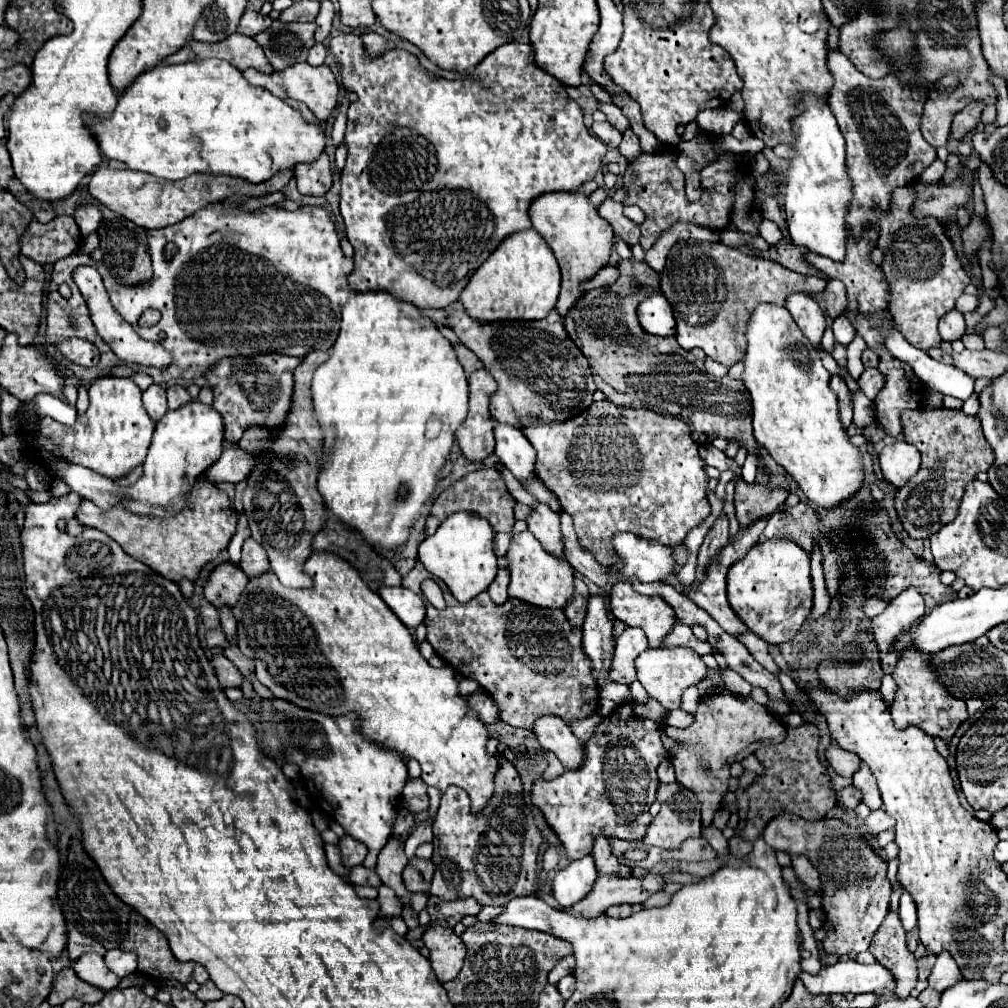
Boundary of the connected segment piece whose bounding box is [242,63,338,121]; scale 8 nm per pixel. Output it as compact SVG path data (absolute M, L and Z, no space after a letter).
M294 63L288 65L282 71L272 71L272 73L260 73L256 69L246 69L242 71L244 77L248 81L252 81L252 85L264 87L268 91L272 91L276 97L282 99L296 99L300 103L306 103L308 109L318 117L318 121L324 121L330 117L334 105L336 105L336 95L338 95L338 81L334 77L334 73L330 71L328 65L320 65L320 67L312 67L308 63Z

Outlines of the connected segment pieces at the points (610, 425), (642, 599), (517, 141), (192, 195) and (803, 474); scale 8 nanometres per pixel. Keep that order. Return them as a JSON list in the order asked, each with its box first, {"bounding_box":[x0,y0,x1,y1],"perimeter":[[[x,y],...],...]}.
[{"bounding_box":[522,401,710,567],"perimeter":[[[598,401],[566,421],[548,423],[542,417],[528,417],[522,433],[538,453],[534,463],[536,475],[558,497],[562,509],[572,515],[580,547],[592,553],[604,567],[616,563],[610,545],[614,531],[630,531],[638,537],[676,547],[710,515],[710,503],[706,499],[708,475],[702,471],[704,461],[698,455],[698,445],[690,437],[690,427],[678,417],[660,415],[644,407],[632,409]]]},{"bounding_box":[610,581,676,647],"perimeter":[[[626,581],[614,583],[610,591],[610,613],[630,627],[644,629],[650,647],[660,647],[662,637],[676,623],[676,615],[664,599],[640,595]]]},{"bounding_box":[328,33,608,309],"perimeter":[[[354,33],[334,35],[330,39],[328,49],[338,61],[342,85],[348,91],[354,91],[358,95],[356,103],[352,103],[348,109],[348,127],[344,135],[344,143],[348,147],[348,159],[340,175],[340,213],[346,225],[346,237],[354,247],[354,271],[352,275],[348,275],[348,283],[358,293],[384,291],[416,307],[446,309],[450,303],[458,301],[458,295],[466,287],[472,273],[484,263],[484,259],[498,247],[498,243],[506,235],[530,227],[528,205],[534,197],[538,197],[540,193],[548,193],[548,191],[578,191],[578,187],[584,181],[594,179],[606,155],[608,147],[600,139],[588,133],[586,125],[582,123],[582,111],[566,95],[564,85],[556,77],[544,73],[542,69],[538,69],[534,63],[528,61],[530,45],[526,43],[502,45],[484,59],[484,71],[474,69],[472,77],[464,81],[462,79],[447,80],[428,73],[412,53],[398,49],[398,47],[388,49],[380,55],[370,55],[366,47],[362,45],[360,37],[354,37]]]},{"bounding_box":[88,167,294,229],"perimeter":[[[98,167],[88,183],[88,191],[94,199],[98,199],[102,205],[112,209],[114,213],[134,221],[136,225],[144,229],[158,229],[158,227],[168,227],[184,217],[196,213],[198,209],[206,207],[208,203],[222,201],[228,197],[234,197],[238,193],[242,195],[266,195],[272,191],[280,191],[288,185],[288,181],[294,177],[292,169],[278,171],[274,177],[270,177],[264,183],[252,185],[252,183],[242,183],[240,179],[234,177],[222,177],[222,175],[206,175],[206,173],[194,173],[186,179],[180,181],[168,181],[168,179],[158,179],[150,173],[142,171],[132,171],[132,169],[110,169],[110,167]]]},{"bounding_box":[742,303,862,507],"perimeter":[[[760,303],[746,323],[742,381],[752,397],[754,437],[782,465],[804,495],[820,507],[834,507],[862,485],[862,455],[848,443],[838,419],[838,401],[830,391],[830,373],[792,315],[778,305]]]}]

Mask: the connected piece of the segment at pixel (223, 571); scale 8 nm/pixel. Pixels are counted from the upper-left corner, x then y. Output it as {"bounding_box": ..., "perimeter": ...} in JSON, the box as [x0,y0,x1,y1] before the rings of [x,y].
{"bounding_box":[204,561,248,607],"perimeter":[[[226,561],[216,565],[208,575],[204,583],[204,597],[214,607],[220,607],[220,605],[232,607],[238,601],[240,593],[244,591],[246,583],[248,583],[246,573],[238,565]]]}

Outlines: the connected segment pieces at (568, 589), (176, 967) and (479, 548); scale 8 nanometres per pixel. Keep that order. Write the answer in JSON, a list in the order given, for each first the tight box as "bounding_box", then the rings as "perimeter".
[{"bounding_box":[506,531,574,609],"perimeter":[[[530,531],[512,535],[510,547],[506,551],[506,559],[510,571],[510,585],[508,585],[510,597],[540,607],[564,609],[564,601],[572,597],[572,579],[574,579],[574,569],[572,565],[568,565],[566,559],[558,559],[552,553],[548,553]]]},{"bounding_box":[120,913,198,983],"perimeter":[[[130,913],[128,935],[120,949],[138,953],[138,971],[150,977],[172,977],[180,983],[194,981],[198,963],[180,963],[170,951],[170,945],[154,925],[150,925],[142,915]]]},{"bounding_box":[420,511,498,603],"perimeter":[[[458,511],[452,513],[436,529],[434,535],[428,535],[420,543],[420,561],[434,577],[442,579],[448,585],[448,589],[460,603],[466,603],[484,589],[488,589],[488,585],[496,577],[498,565],[492,549],[492,537],[494,531],[488,521],[484,521],[484,517],[468,511]]]}]

